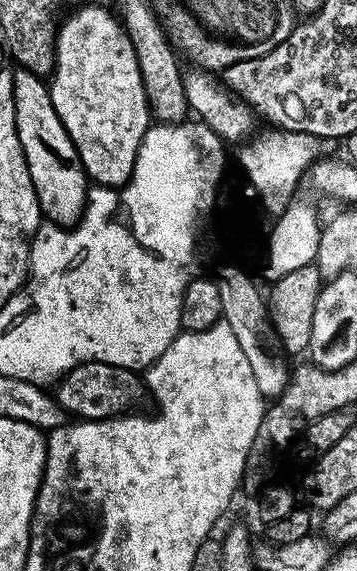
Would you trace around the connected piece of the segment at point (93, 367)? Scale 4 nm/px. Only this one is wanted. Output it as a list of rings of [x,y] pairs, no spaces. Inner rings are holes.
[[[96,360],[76,364],[64,376],[59,377],[54,388],[55,403],[59,404],[64,412],[76,412],[76,417],[85,420],[109,420],[113,416],[130,413],[134,409],[131,407],[141,403],[143,396],[145,397],[145,384],[138,371],[109,366]]]

